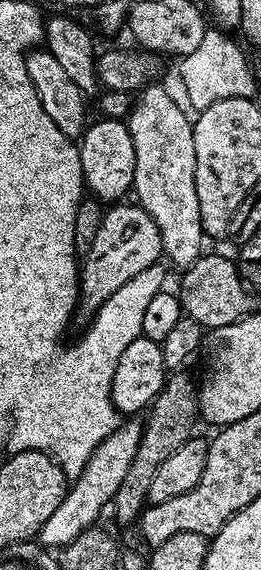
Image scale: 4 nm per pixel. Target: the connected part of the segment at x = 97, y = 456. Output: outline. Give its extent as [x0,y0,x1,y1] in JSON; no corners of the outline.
[39,418,142,549]

